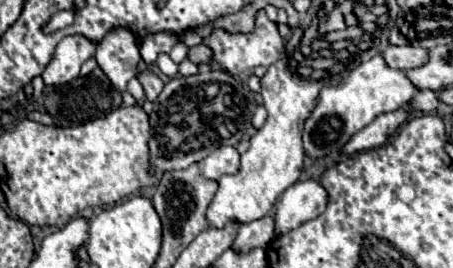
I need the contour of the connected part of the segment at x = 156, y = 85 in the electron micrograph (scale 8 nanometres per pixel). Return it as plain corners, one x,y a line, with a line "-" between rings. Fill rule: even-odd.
149,69
141,71
141,73
137,75
137,79
139,79
139,83
143,85
147,99
149,99
149,101
155,101
157,95
161,93
161,89
163,89
163,81
161,81
153,71
149,71

